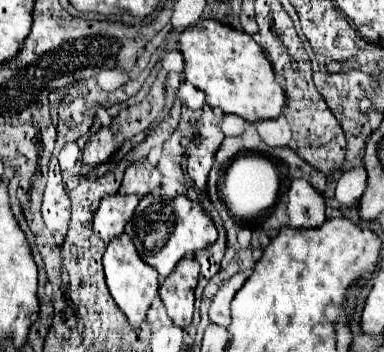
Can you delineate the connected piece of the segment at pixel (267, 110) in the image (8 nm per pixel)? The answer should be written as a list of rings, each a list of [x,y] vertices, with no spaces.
[[[202,20],[186,28],[178,44],[184,56],[184,76],[206,94],[208,106],[220,108],[224,114],[242,116],[250,122],[280,116],[284,104],[282,88],[274,80],[274,70],[252,36],[218,20]]]

